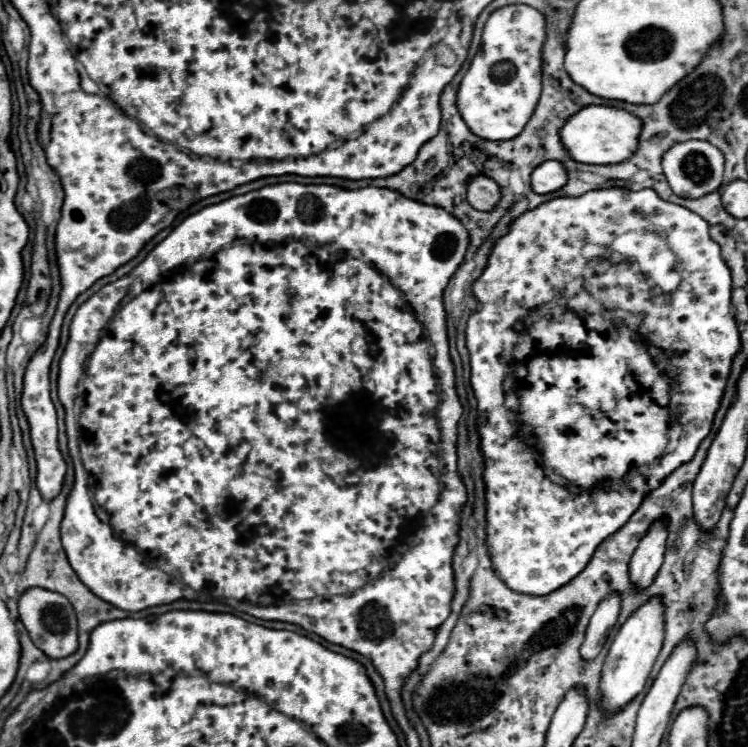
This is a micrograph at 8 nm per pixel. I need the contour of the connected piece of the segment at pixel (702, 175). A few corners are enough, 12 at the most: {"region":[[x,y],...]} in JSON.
{"region":[[709,141],[675,143],[663,173],[679,197],[721,187],[723,153]]}

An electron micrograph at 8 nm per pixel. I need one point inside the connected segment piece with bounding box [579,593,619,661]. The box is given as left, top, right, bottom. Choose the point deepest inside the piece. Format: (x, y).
(603, 619)

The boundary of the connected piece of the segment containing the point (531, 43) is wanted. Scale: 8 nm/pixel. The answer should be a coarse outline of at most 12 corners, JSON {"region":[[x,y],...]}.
{"region":[[489,15],[457,109],[477,137],[523,131],[541,95],[545,17]]}

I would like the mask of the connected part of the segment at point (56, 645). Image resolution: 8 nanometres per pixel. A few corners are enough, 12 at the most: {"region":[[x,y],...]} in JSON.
{"region":[[27,589],[19,617],[49,657],[77,651],[77,619],[67,597]]}

